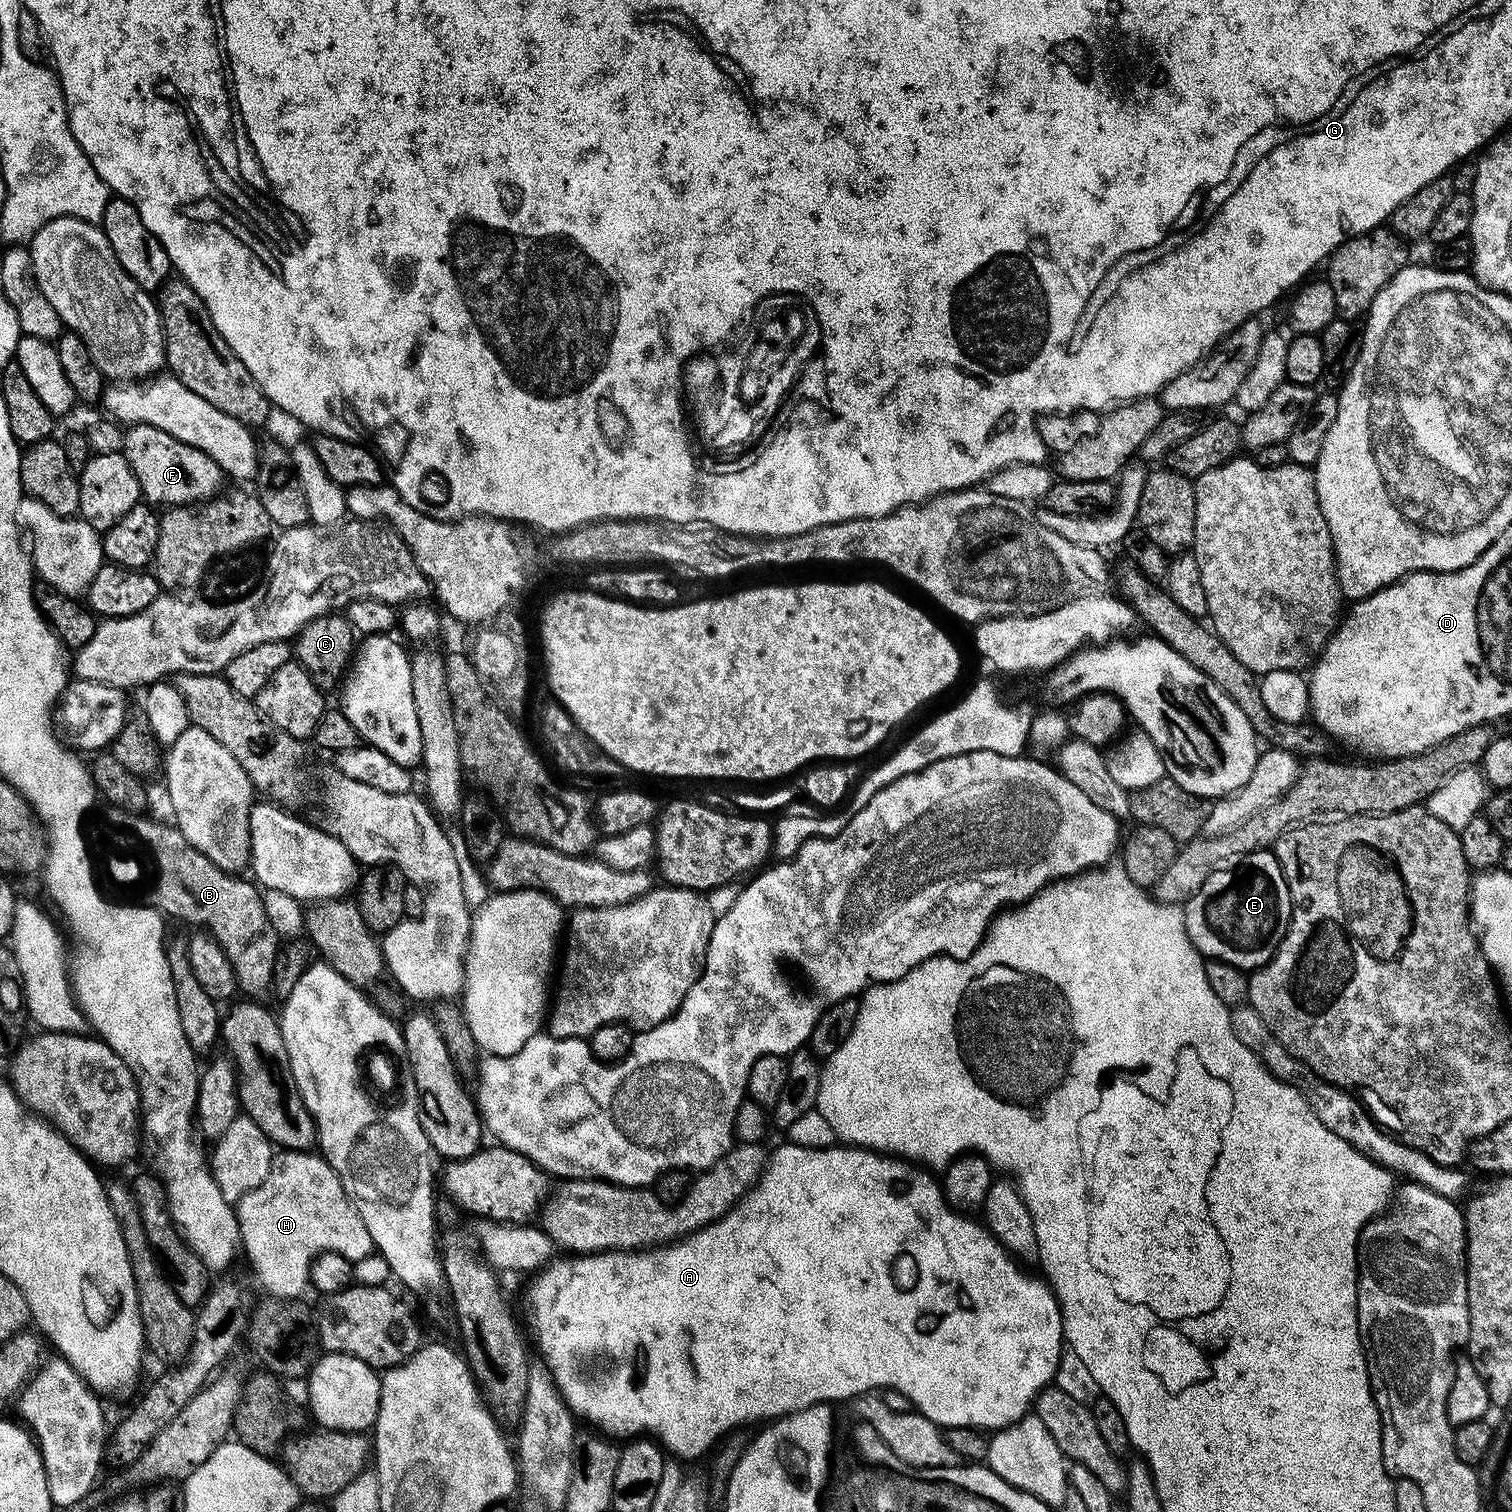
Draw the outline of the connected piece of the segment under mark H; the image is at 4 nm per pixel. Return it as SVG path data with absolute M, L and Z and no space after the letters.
M281 1151L257 1188L235 1205L242 1252L248 1255L269 1296L300 1298L309 1287L312 1263L323 1252L337 1252L351 1262L373 1255L374 1245L338 1174L323 1155Z

